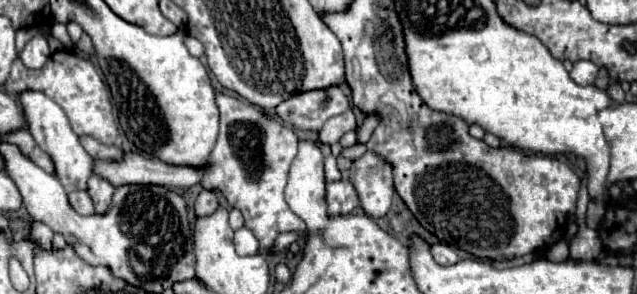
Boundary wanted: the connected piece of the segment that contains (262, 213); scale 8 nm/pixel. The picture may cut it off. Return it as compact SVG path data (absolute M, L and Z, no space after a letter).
M218 94L216 104L220 108L220 136L210 154L210 166L202 176L202 186L218 190L232 208L242 212L244 226L254 232L262 254L272 246L278 234L306 230L302 218L296 216L284 200L288 168L296 156L298 138L292 128L268 118L258 106L246 104L244 100Z

